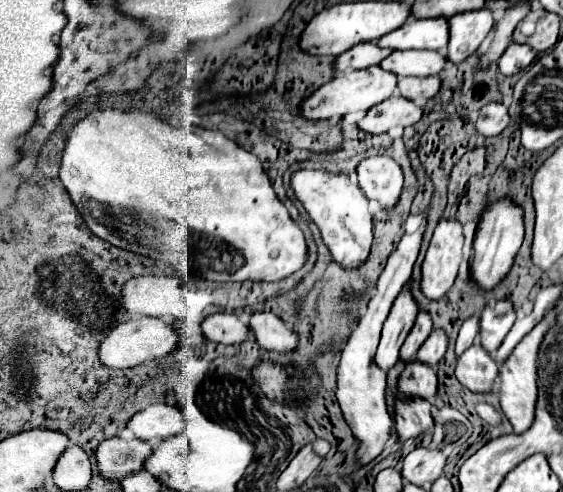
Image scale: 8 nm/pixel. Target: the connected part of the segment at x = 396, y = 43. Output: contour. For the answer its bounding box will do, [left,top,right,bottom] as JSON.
[377,18,449,50]

